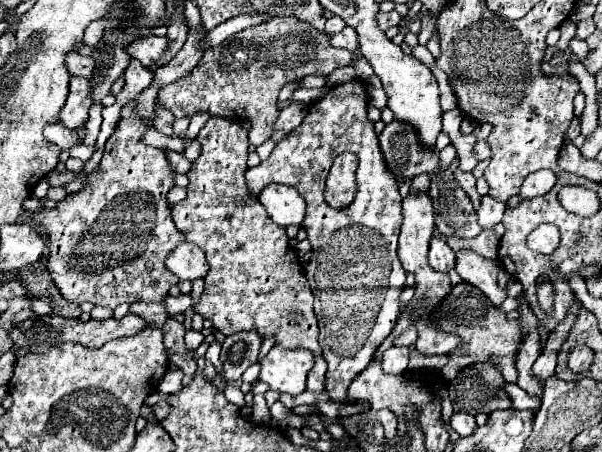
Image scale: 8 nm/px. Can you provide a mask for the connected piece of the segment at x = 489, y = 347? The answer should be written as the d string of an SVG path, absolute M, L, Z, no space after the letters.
M466 282L456 284L452 292L432 310L430 324L442 332L450 332L460 338L458 348L454 348L454 352L448 354L448 364L440 370L444 380L452 380L458 374L458 370L462 370L464 366L484 362L488 358L492 358L502 368L502 376L506 382L518 380L516 352L518 352L518 342L522 338L520 326L514 320L512 322L506 320L506 314L494 308L490 300L486 300L486 296L482 296L482 292L478 292L478 288L474 288L472 284Z

